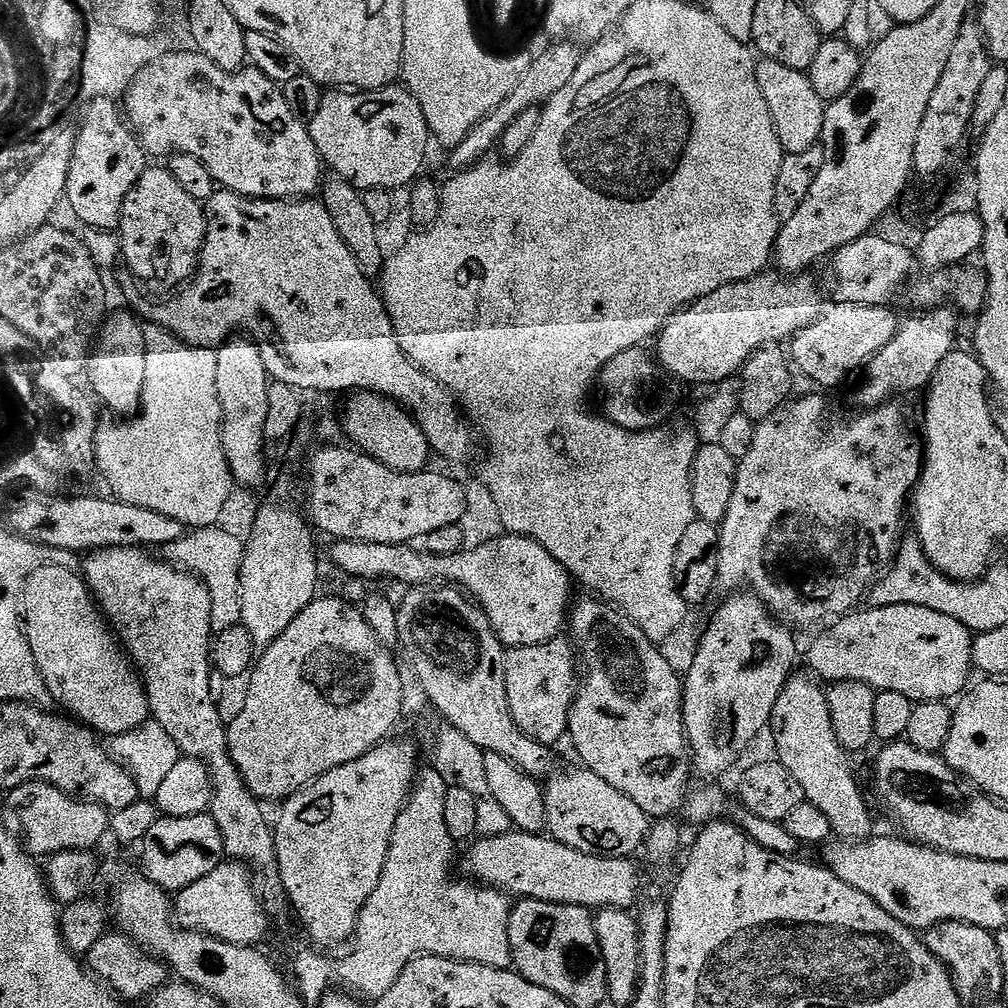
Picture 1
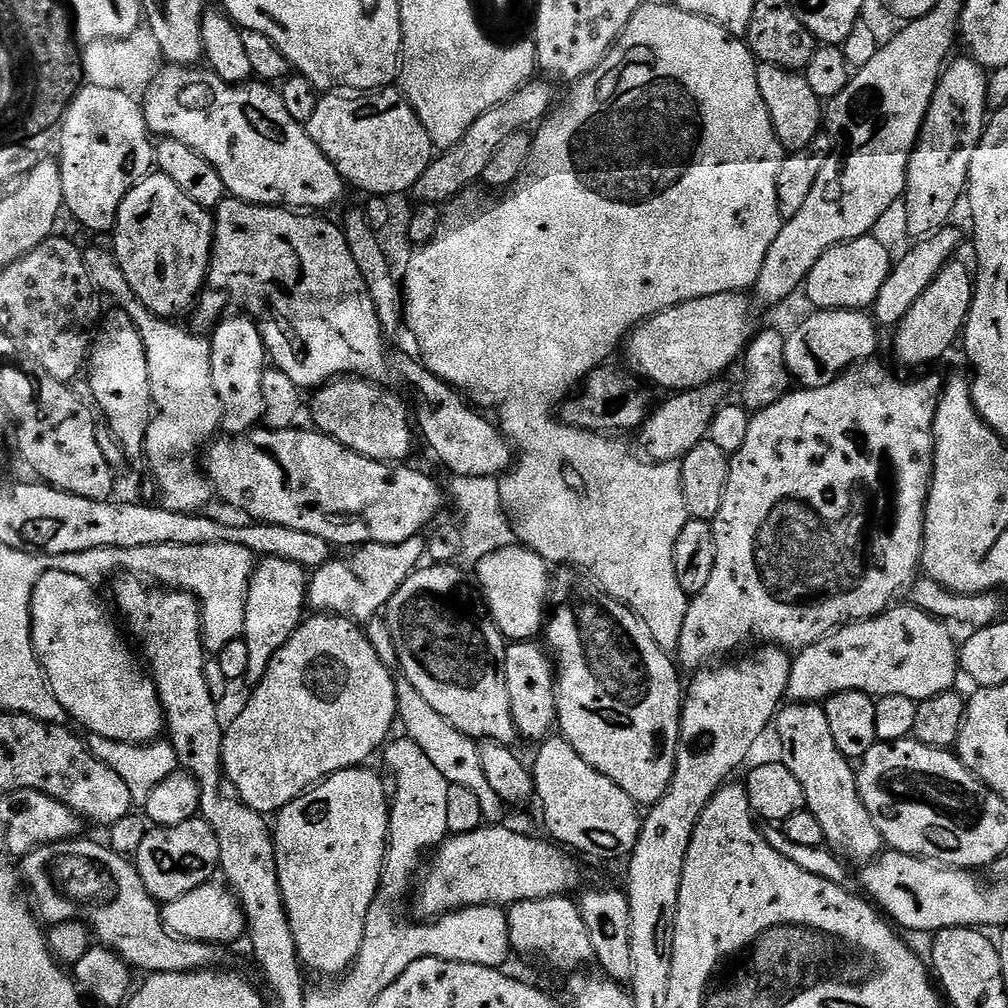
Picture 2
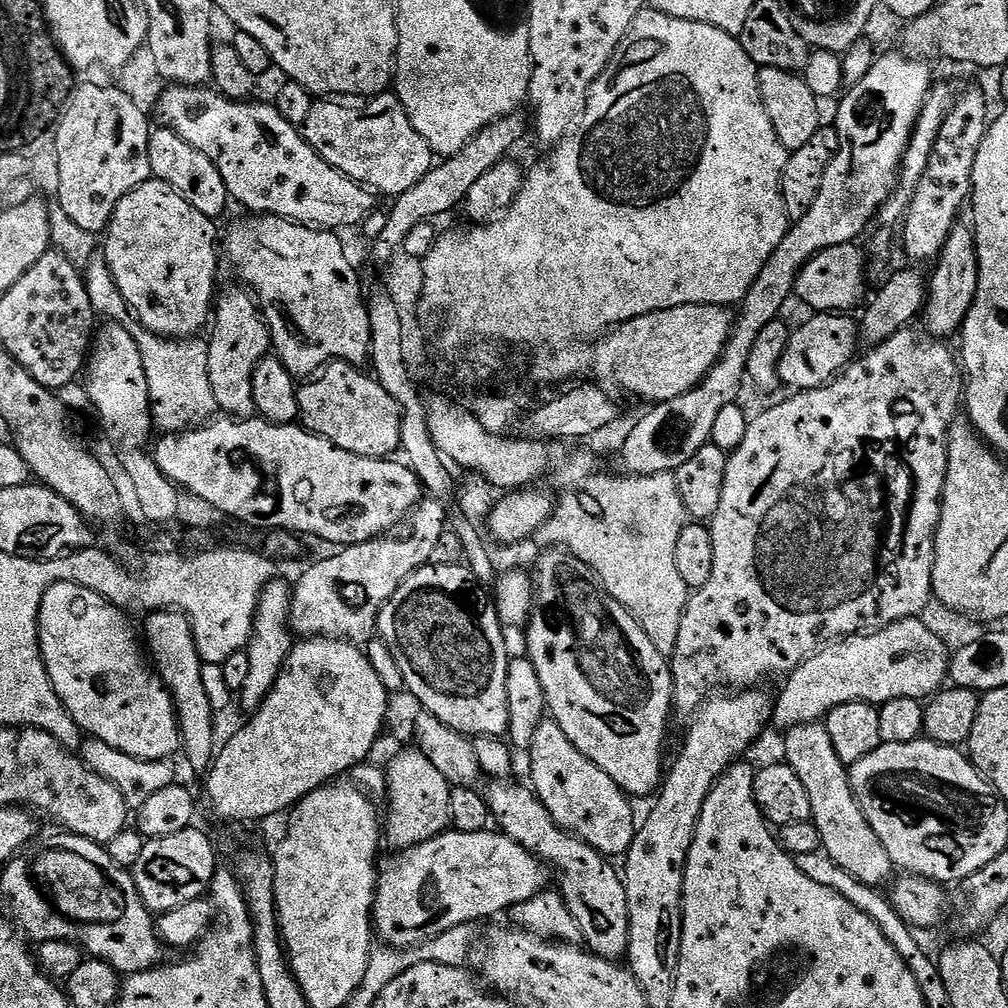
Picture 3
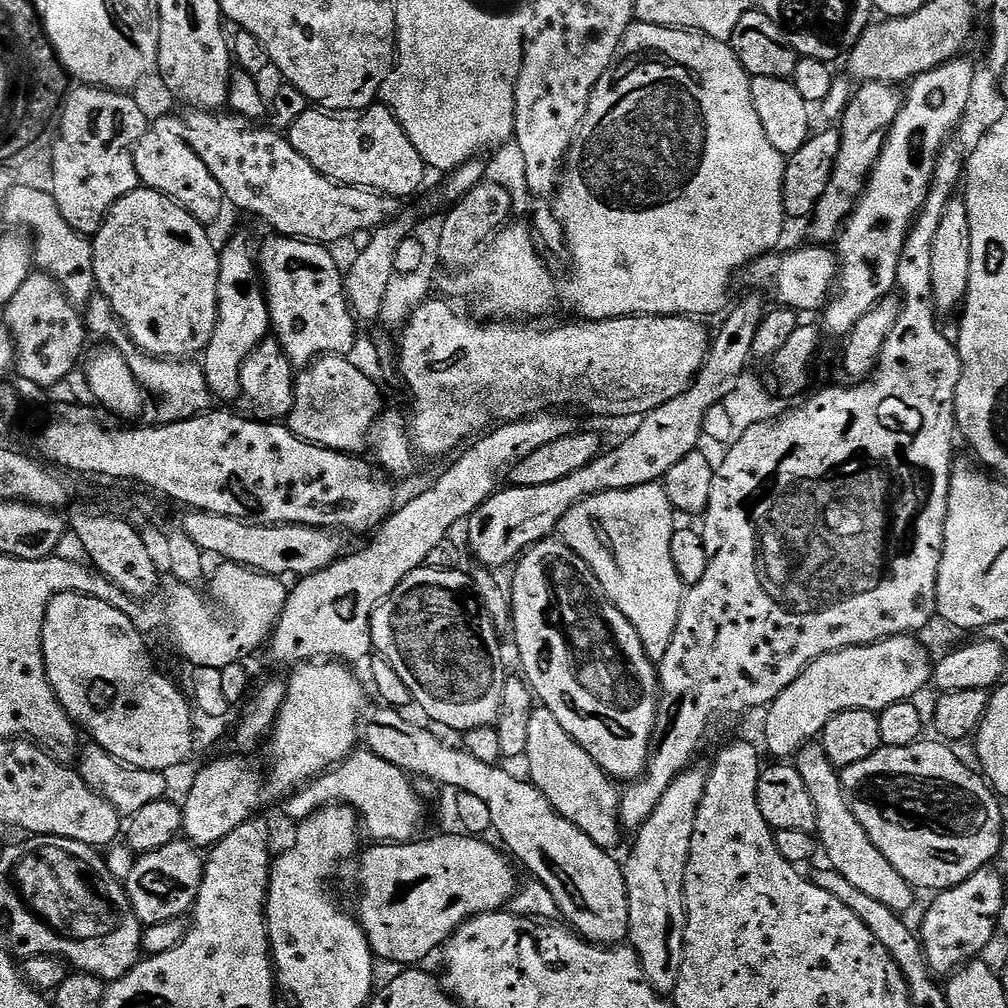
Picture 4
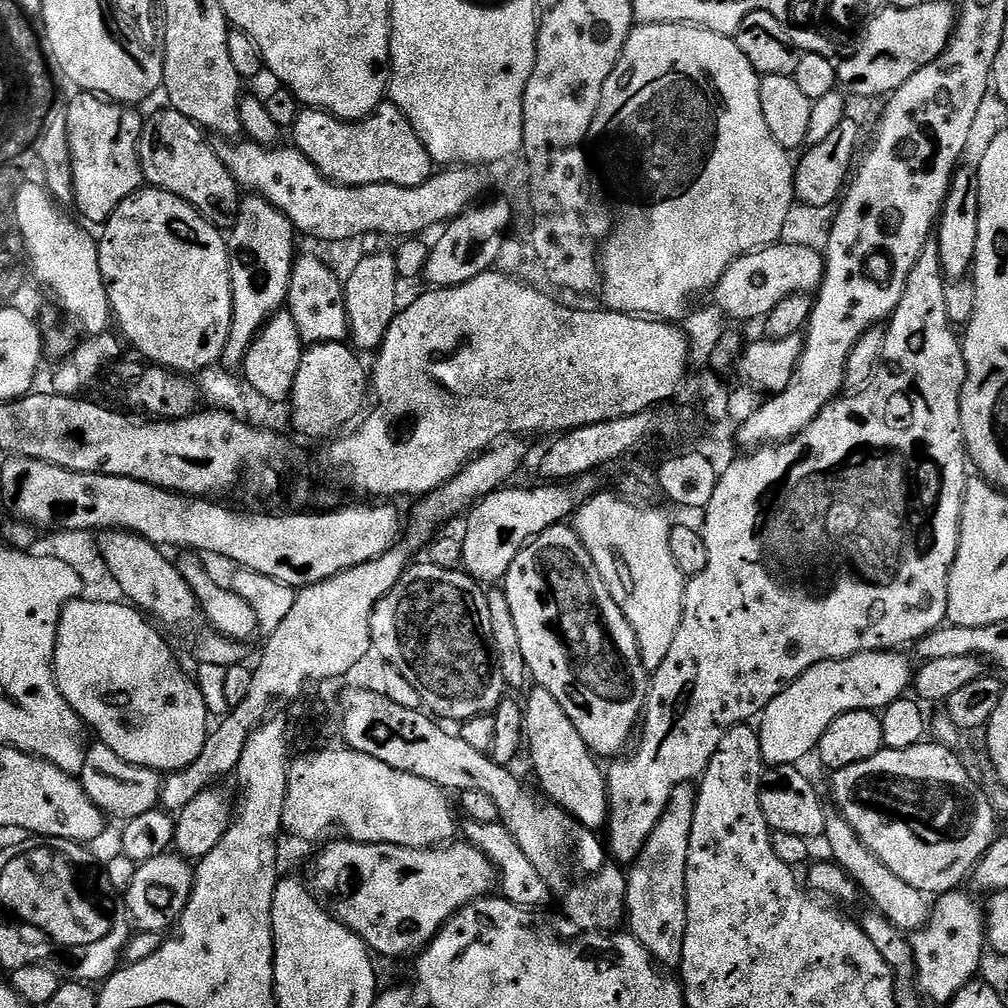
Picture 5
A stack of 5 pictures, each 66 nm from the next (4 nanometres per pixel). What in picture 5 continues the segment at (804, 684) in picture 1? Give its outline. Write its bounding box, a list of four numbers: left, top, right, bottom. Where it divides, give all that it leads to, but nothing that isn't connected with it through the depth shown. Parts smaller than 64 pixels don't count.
[822,814,930,934]

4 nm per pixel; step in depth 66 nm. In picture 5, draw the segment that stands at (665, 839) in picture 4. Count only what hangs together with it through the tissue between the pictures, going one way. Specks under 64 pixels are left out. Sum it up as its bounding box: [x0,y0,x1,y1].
[626,784,697,970]

